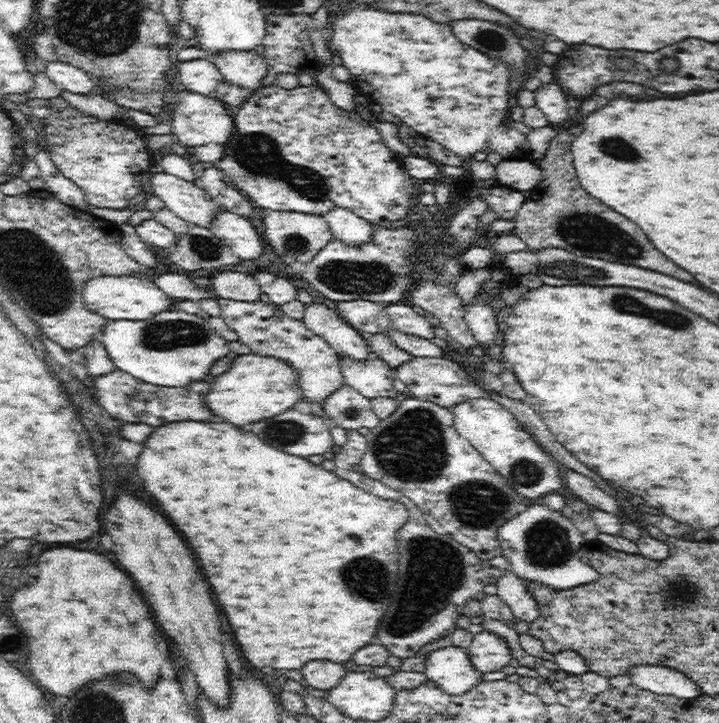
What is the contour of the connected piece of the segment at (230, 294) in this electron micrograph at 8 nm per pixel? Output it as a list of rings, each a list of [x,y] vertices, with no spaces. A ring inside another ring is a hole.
[[[223,271],[212,278],[218,298],[255,301],[263,298],[258,281],[238,271]]]

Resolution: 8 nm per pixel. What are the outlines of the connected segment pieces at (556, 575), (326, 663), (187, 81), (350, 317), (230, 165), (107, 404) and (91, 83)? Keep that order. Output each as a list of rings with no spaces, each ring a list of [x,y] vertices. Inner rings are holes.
[[[532,503],[527,507],[499,528],[498,540],[503,556],[510,562],[511,572],[526,582],[538,581],[558,590],[598,580],[599,573],[579,558],[579,550],[585,540],[571,519],[548,506]]]
[[[312,660],[302,668],[302,675],[313,688],[328,691],[344,678],[346,671],[344,665],[330,660]]]
[[[192,59],[177,64],[179,79],[186,90],[208,96],[215,92],[223,81],[222,73],[209,59]]]
[[[348,300],[338,302],[339,315],[357,331],[386,333],[391,328],[391,320],[385,305],[371,300]]]
[[[318,84],[313,86],[300,85],[293,90],[287,90],[276,85],[259,88],[256,92],[253,92],[248,100],[244,101],[244,104],[241,104],[236,110],[232,111],[232,115],[234,130],[226,142],[228,150],[225,150],[226,154],[223,156],[223,159],[217,161],[214,166],[223,170],[233,186],[242,190],[253,204],[258,207],[322,216],[330,212],[334,207],[340,207],[356,213],[360,218],[372,223],[373,226],[381,226],[384,220],[396,222],[396,220],[405,218],[410,208],[416,202],[416,195],[419,190],[414,182],[414,178],[406,172],[404,165],[401,164],[402,158],[388,148],[382,138],[380,138],[380,133],[378,133],[376,127],[366,124],[366,120],[360,120],[358,116],[352,116],[350,112],[346,112],[344,109],[340,110],[340,107],[332,102],[329,95]]]
[[[116,369],[108,374],[92,378],[94,388],[98,390],[98,400],[113,419],[125,420],[127,423],[150,424],[162,426],[176,420],[214,420],[212,410],[204,402],[204,394],[210,392],[210,382],[196,382],[184,388],[168,388],[144,382],[123,370]]]
[[[60,61],[47,62],[45,72],[58,87],[62,90],[68,90],[73,94],[92,95],[99,93],[95,80],[90,79],[88,73],[80,68],[76,68],[71,64]]]

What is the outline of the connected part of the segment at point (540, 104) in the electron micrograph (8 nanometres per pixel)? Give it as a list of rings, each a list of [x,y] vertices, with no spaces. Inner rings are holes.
[[[542,83],[533,93],[535,105],[546,115],[549,126],[560,129],[570,119],[567,96],[558,83]]]

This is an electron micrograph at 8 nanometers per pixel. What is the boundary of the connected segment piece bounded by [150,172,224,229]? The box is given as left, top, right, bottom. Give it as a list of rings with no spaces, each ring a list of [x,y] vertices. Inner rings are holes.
[[[161,172],[150,180],[152,194],[160,197],[182,220],[202,228],[212,228],[212,220],[220,212],[220,199],[210,197],[202,187],[182,177]]]

